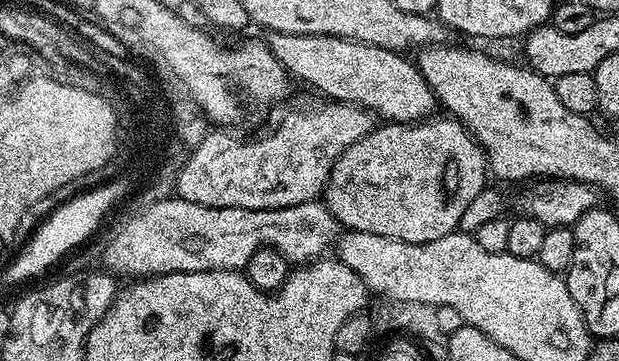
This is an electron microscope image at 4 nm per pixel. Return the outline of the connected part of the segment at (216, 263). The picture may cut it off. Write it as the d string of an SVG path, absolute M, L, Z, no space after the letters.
M177 195L167 196L165 199L154 199L150 206L143 213L138 213L110 242L106 245L106 250L102 253L102 261L111 274L127 273L130 279L145 279L163 273L195 273L196 271L220 271L221 269L245 270L246 264L256 255L258 249L274 249L281 257L285 257L290 263L309 263L315 259L321 258L325 249L329 250L333 246L339 232L340 225L334 220L333 215L326 208L321 200L300 203L292 207L283 209L245 209L244 207L204 207L200 203L188 203L183 197Z

